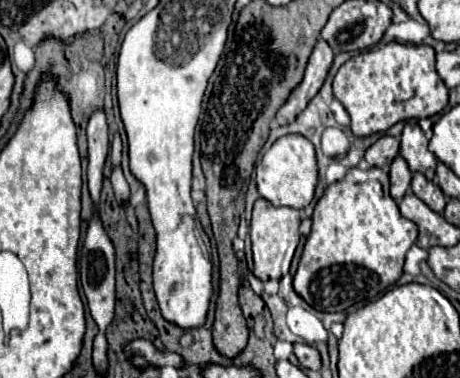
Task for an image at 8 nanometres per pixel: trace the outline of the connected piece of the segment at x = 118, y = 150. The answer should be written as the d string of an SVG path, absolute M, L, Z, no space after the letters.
M116 133L114 135L113 141L111 142L110 148L110 158L113 167L117 167L120 165L122 157L122 148L123 148L122 140L120 138L120 135Z

